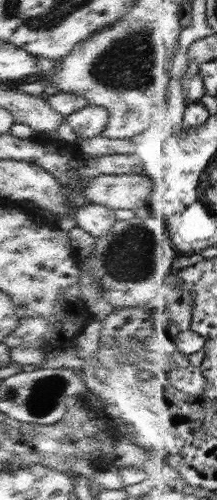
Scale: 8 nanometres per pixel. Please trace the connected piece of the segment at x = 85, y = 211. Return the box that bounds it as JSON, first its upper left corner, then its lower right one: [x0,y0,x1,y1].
[73,202,120,238]

